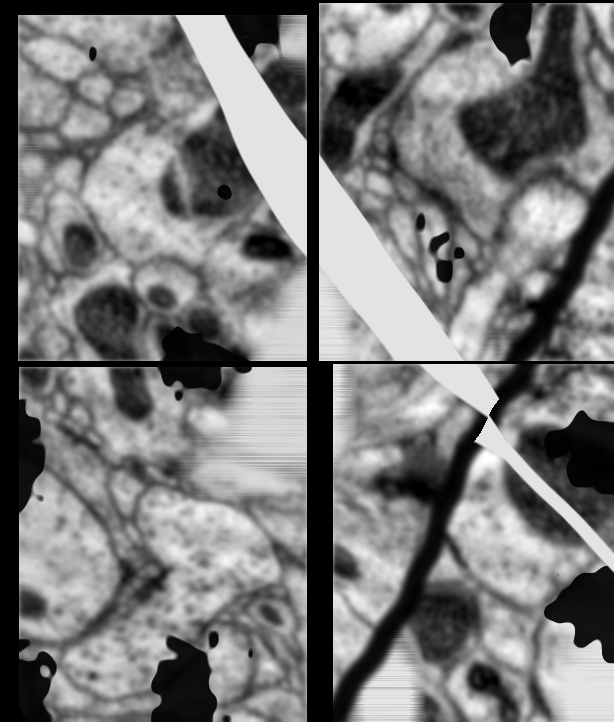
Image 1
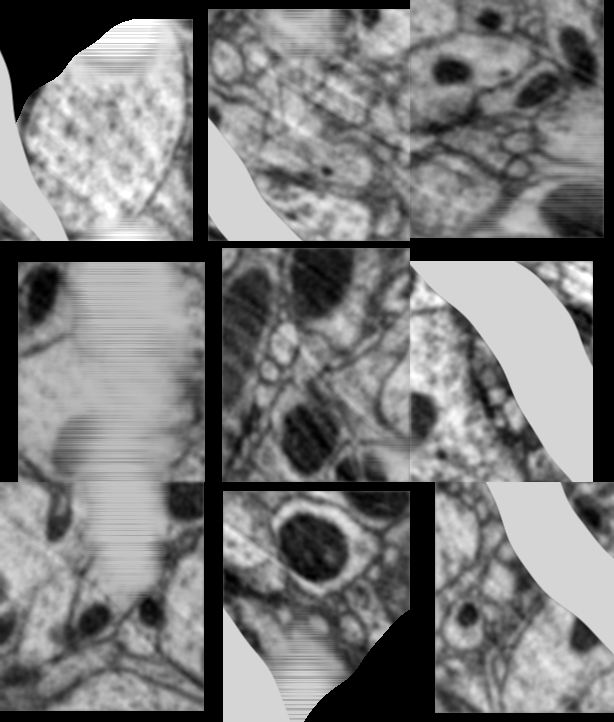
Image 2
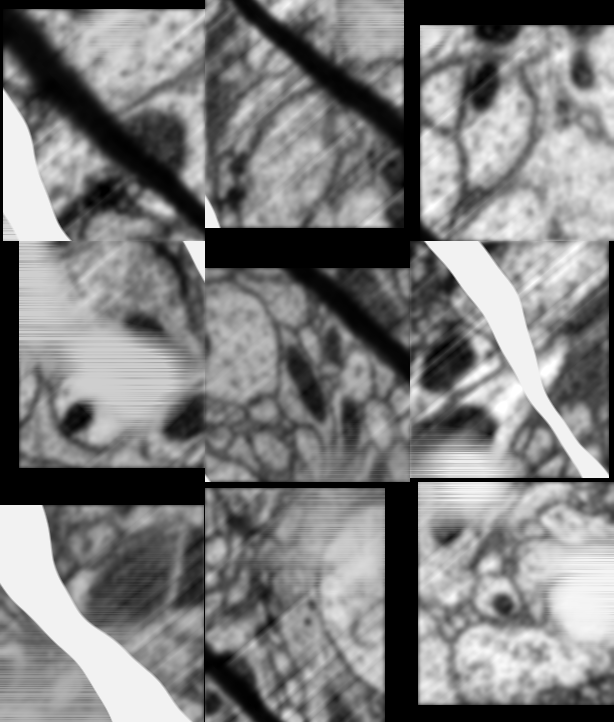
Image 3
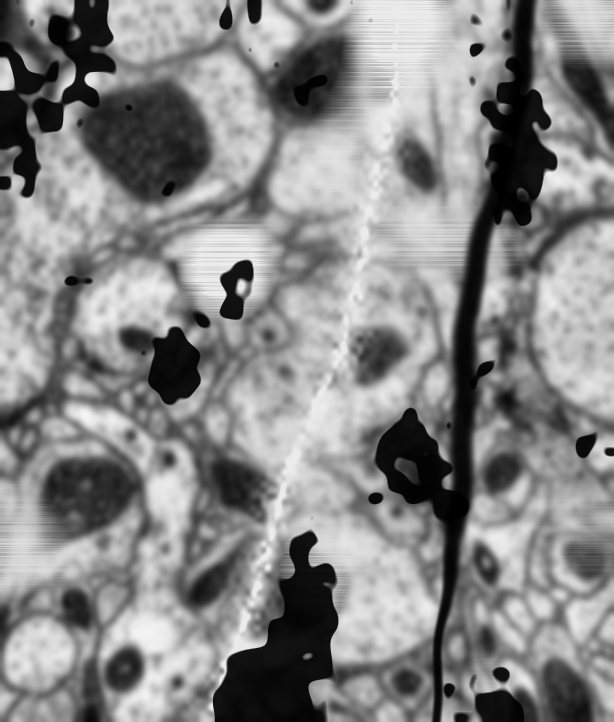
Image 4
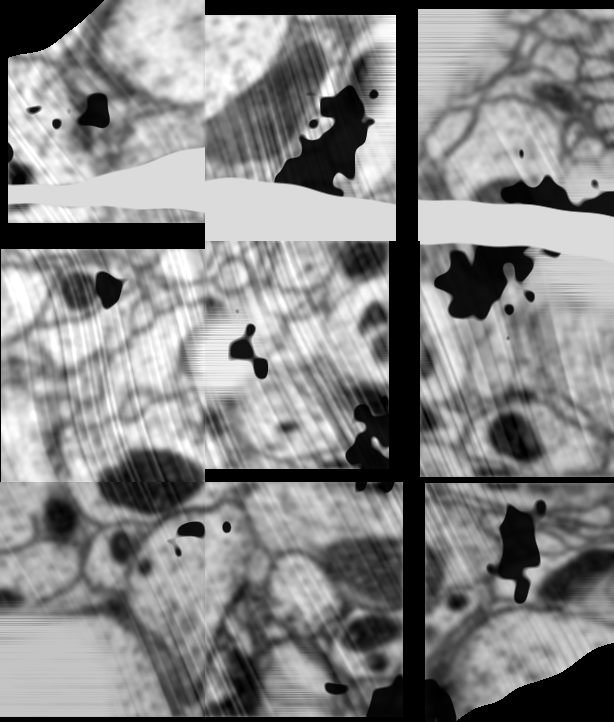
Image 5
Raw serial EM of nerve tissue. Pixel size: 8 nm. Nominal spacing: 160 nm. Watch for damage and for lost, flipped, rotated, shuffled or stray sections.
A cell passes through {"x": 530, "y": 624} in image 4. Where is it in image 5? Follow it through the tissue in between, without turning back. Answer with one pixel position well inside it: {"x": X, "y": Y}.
{"x": 561, "y": 22}

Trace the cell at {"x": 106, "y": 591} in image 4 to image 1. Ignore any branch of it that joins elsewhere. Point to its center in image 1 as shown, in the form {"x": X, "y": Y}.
{"x": 353, "y": 102}

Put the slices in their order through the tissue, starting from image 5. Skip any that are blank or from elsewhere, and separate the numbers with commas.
5, 2, 3, 1, 4

